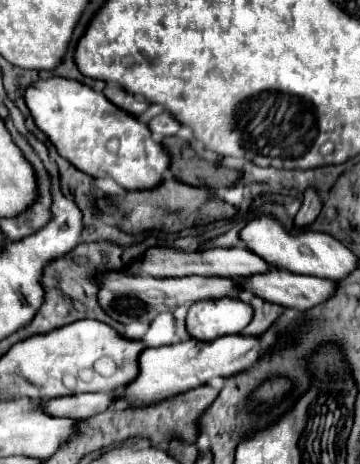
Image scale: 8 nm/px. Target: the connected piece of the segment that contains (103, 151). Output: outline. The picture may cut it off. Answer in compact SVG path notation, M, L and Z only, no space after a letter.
M60 77L38 81L30 85L30 89L26 89L26 105L38 129L42 129L48 135L48 139L54 143L58 153L64 159L68 159L76 169L92 177L102 177L102 179L110 177L128 191L142 191L142 189L154 189L156 185L160 185L166 171L170 169L170 163L172 163L170 153L152 139L148 125L142 123L138 117L128 115L120 107L114 107L114 103L110 103L102 93L96 93L84 83L78 83L72 79L60 79Z

